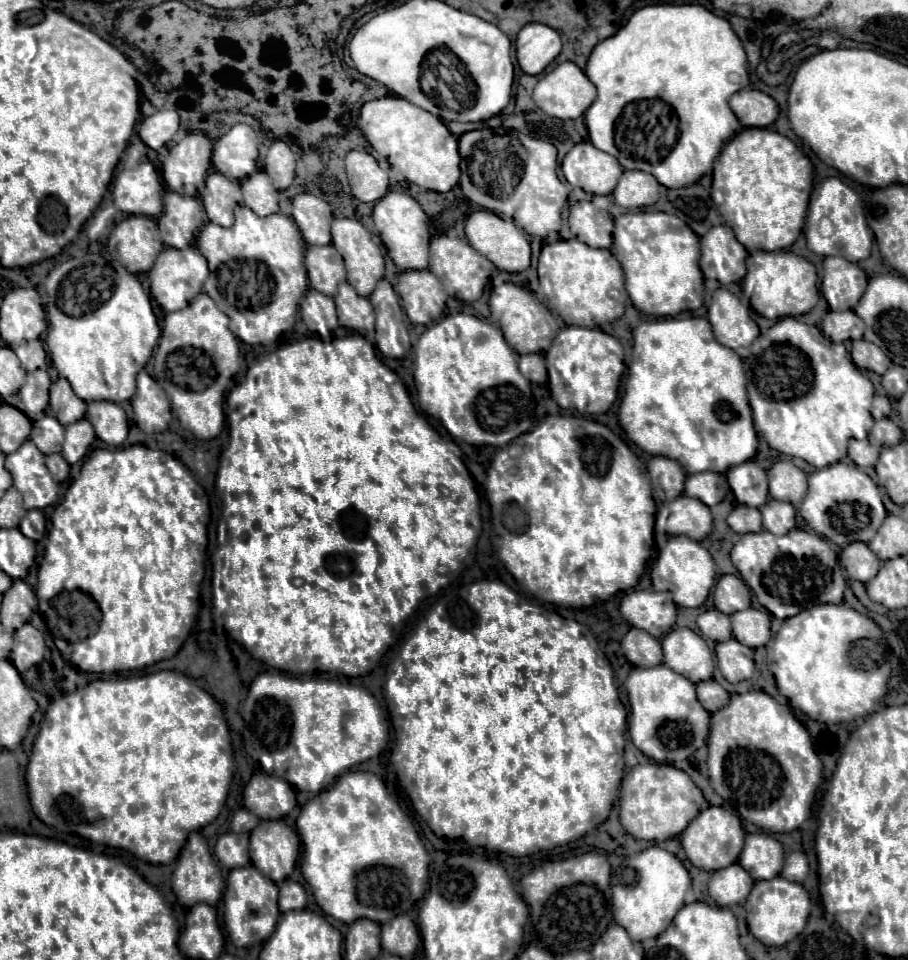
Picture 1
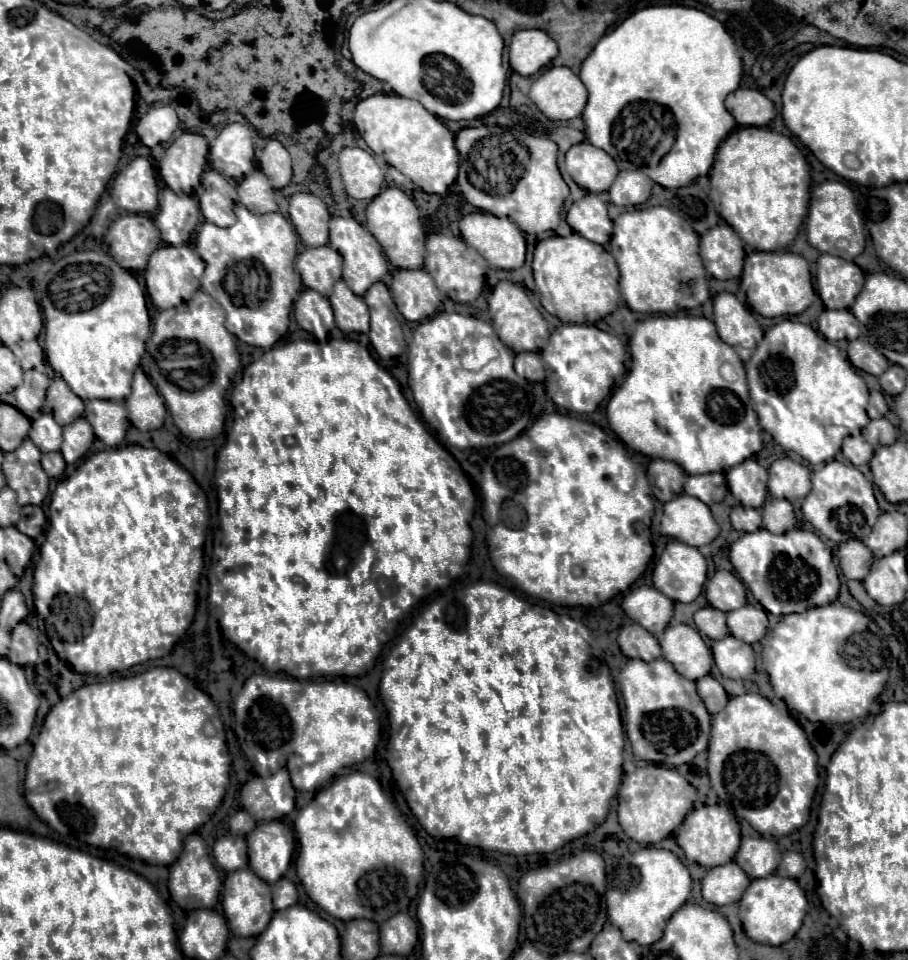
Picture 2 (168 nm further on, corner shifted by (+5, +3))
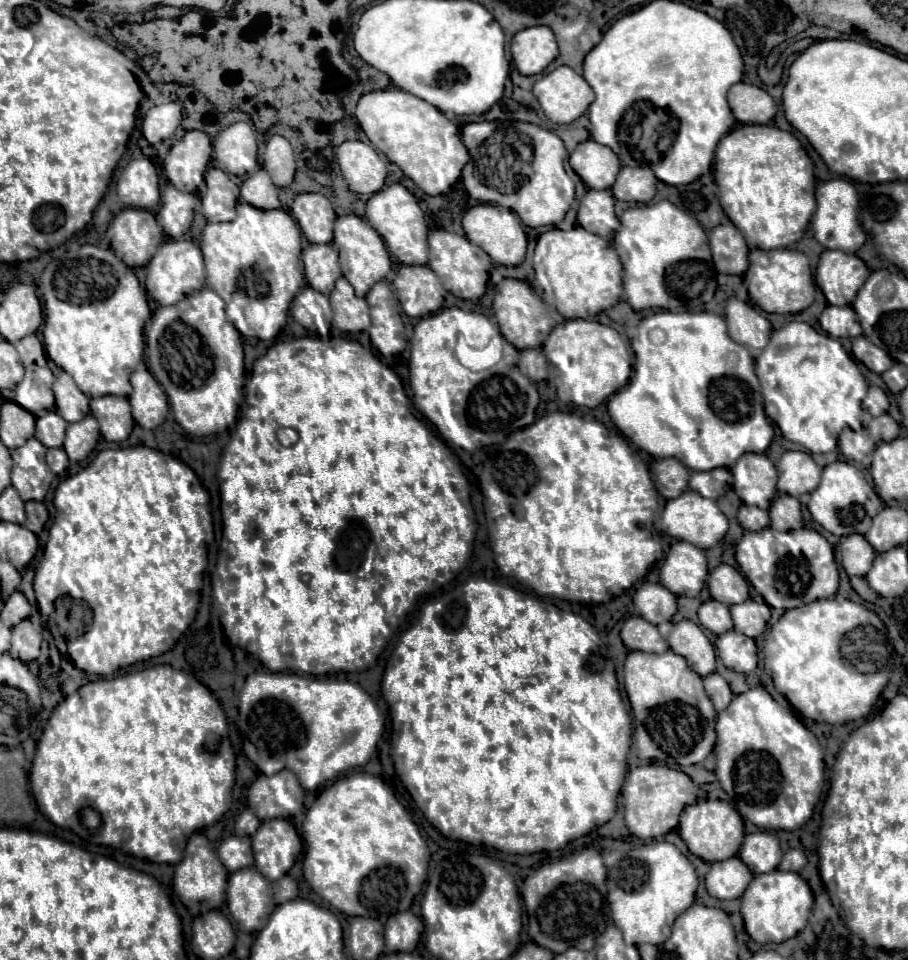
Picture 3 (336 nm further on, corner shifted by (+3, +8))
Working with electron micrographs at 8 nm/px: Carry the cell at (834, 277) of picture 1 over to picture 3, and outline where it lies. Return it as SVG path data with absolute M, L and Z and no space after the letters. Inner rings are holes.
M824 250L820 254L816 284L834 306L850 306L868 276L868 266L856 254L838 250Z

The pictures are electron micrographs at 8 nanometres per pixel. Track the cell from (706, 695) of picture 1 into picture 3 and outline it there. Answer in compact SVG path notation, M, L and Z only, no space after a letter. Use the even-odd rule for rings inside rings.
M716 672L704 678L704 688L706 688L706 694L712 700L716 712L722 712L722 708L726 708L730 704L732 696L734 696L730 686L728 686L728 682Z

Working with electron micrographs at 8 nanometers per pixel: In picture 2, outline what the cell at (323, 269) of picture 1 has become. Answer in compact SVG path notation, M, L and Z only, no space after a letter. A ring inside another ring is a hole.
M330 245L306 247L296 259L296 271L300 273L304 287L328 297L334 283L342 277L342 261L338 261L338 255L340 253L336 253Z

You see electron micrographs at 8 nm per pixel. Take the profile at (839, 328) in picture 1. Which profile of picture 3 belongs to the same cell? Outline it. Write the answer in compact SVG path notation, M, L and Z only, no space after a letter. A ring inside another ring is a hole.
M826 306L820 316L820 326L834 338L860 336L862 326L858 324L858 316L850 306Z

